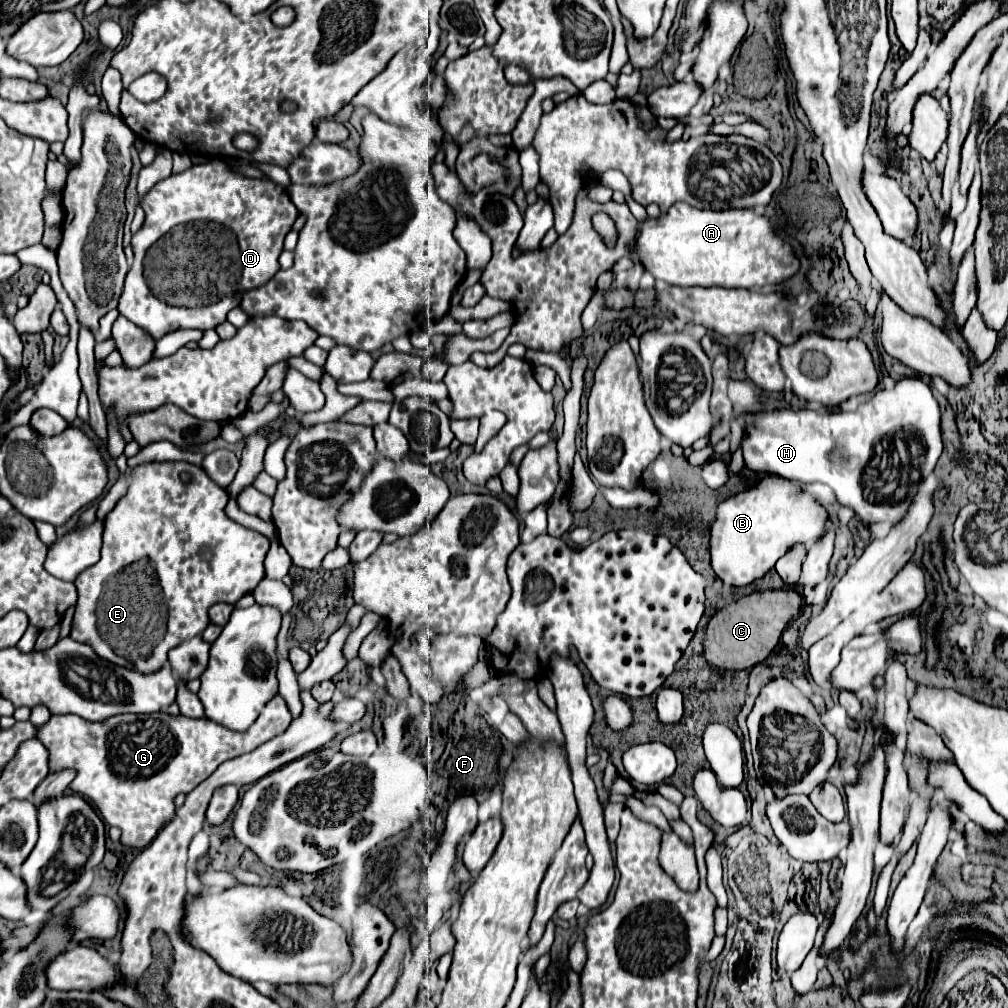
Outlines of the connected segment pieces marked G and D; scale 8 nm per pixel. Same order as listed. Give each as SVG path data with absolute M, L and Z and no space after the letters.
M272 698L258 716L258 720L246 730L246 732L234 732L228 730L208 718L192 720L186 716L170 716L166 712L154 712L154 714L118 714L104 722L90 722L76 714L52 714L50 720L36 728L36 738L46 746L48 750L48 768L50 774L56 770L74 770L76 776L68 790L72 794L82 796L86 802L90 802L92 808L100 814L104 824L118 826L120 828L120 844L128 848L146 848L158 830L172 820L174 814L174 796L188 794L188 790L196 788L200 782L204 782L222 762L232 760L236 756L248 754L256 750L260 744L272 740L274 736L282 734L288 724L292 722L290 710L286 702L280 698Z
M212 160L212 162L206 162L206 164L196 164L196 166L190 166L186 172L180 172L180 174L174 174L174 176L168 176L160 182L156 182L152 186L152 190L148 194L144 194L140 198L140 206L142 210L146 212L146 218L144 218L144 224L142 228L132 234L132 250L134 250L134 262L128 270L128 276L126 276L126 284L124 284L124 292L120 296L120 304L118 304L118 310L122 316L128 316L130 322L134 322L136 326L144 328L154 340L162 338L164 334L172 332L172 330L178 330L178 328L198 328L198 330L210 330L210 328L216 328L220 322L226 320L226 314L236 308L242 300L242 294L246 290L252 290L252 288L258 288L262 284L266 284L278 270L280 270L280 264L278 264L278 256L282 252L282 246L284 246L284 238L286 234L292 230L296 218L300 216L298 208L294 206L294 202L288 198L288 190L282 186L282 184L276 184L272 182L270 178L246 178L242 174L236 174L232 170L228 170L228 166L222 162L222 160Z

